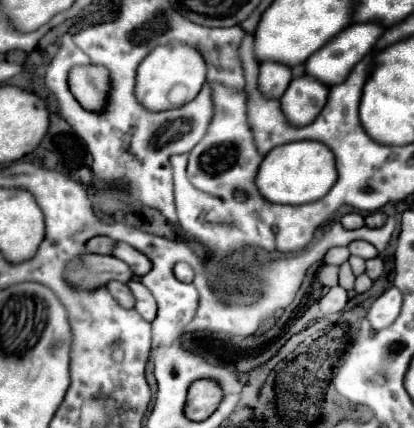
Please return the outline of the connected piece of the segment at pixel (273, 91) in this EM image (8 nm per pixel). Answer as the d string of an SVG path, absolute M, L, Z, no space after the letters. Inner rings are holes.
M263 62L259 68L259 90L269 100L283 96L291 82L291 68L277 62Z

